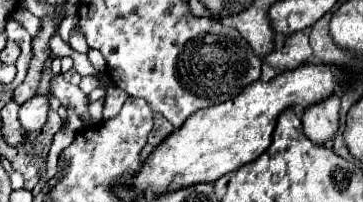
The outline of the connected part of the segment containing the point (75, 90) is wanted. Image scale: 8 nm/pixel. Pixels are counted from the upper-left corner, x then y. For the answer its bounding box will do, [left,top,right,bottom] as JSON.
[52,75,90,127]

